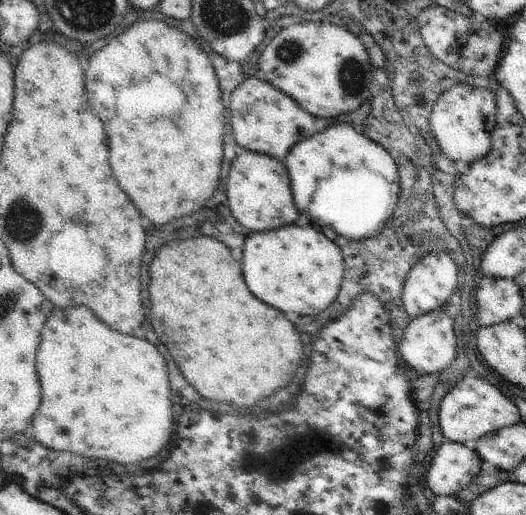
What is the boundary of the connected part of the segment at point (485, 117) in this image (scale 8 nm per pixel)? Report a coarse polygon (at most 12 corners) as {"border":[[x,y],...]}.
{"border":[[457,84],[429,124],[439,150],[471,166],[491,152],[496,95]]}

